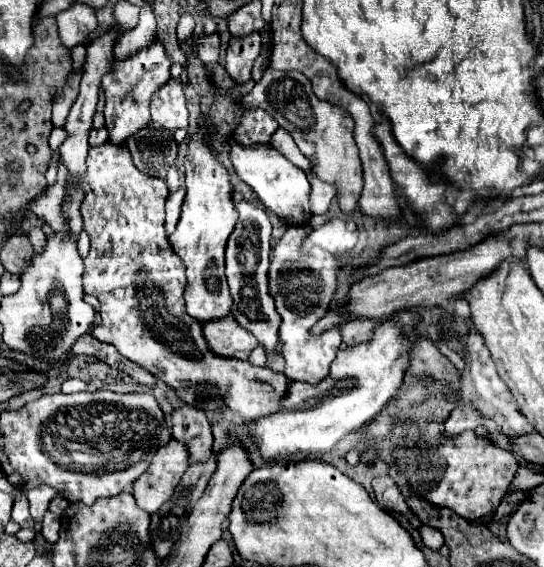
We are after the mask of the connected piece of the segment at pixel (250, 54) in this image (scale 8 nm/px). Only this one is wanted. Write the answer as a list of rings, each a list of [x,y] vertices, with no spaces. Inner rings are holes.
[[[251,33],[247,37],[231,37],[227,49],[227,73],[233,81],[245,83],[251,79],[253,61],[259,57],[261,37],[259,33]]]

